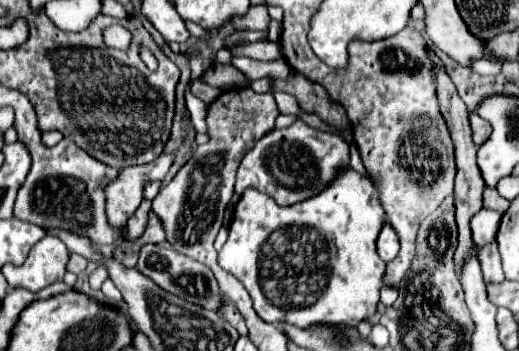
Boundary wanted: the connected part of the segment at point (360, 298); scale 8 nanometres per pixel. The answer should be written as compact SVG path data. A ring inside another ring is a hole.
M350 165L338 171L334 183L316 197L290 207L268 203L268 195L258 189L246 189L236 203L228 227L230 235L218 253L218 263L246 287L254 311L268 323L288 321L296 327L310 327L314 323L358 325L362 319L374 315L380 299L386 263L376 253L376 239L384 223L386 211L380 203L380 191L374 187L374 179L370 179L370 173L354 171Z

